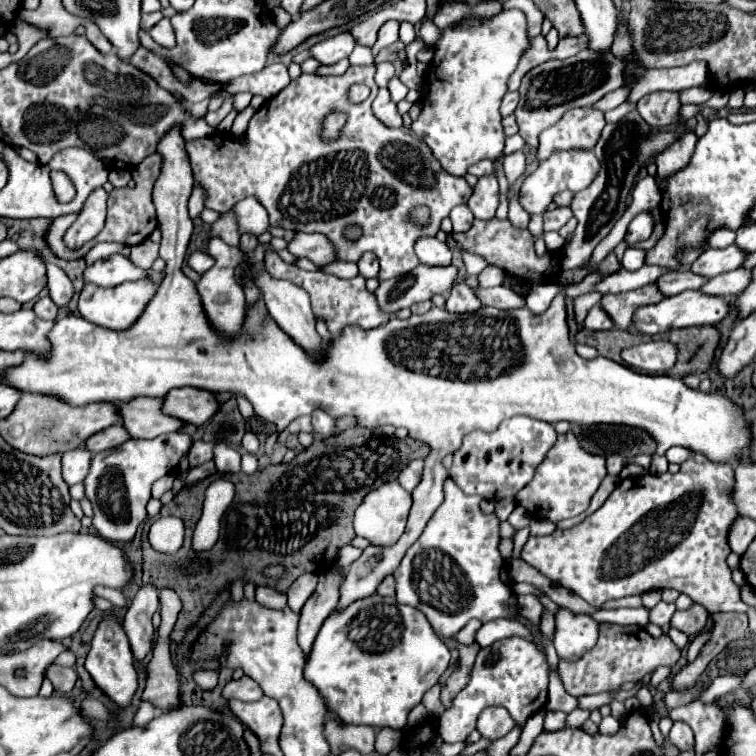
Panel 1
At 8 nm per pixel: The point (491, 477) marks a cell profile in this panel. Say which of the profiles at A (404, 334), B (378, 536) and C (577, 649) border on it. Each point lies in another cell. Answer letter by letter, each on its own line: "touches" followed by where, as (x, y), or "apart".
A: touches (501, 423)
B: apart
C: apart

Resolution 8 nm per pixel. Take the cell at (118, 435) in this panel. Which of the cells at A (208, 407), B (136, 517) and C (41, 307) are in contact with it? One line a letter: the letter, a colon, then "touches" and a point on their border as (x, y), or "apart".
A: apart
B: touches (111, 447)
C: apart

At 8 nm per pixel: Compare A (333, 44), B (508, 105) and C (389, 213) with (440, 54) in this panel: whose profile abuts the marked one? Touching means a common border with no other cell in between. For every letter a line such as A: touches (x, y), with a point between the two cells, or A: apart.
A: apart
B: touches (500, 104)
C: touches (433, 155)

